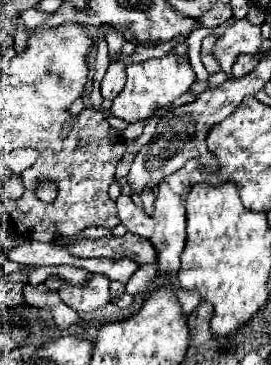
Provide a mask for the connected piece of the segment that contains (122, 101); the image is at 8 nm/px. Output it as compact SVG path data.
M166 55L162 59L150 59L144 63L132 63L126 67L126 87L112 101L110 113L128 123L136 123L140 119L150 117L156 109L170 105L174 99L184 95L188 87L194 83L196 75L188 63L188 59L178 59L178 55Z

